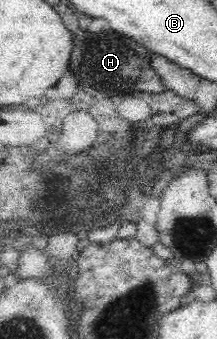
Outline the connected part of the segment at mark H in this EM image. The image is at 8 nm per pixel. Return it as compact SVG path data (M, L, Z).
M109 27L105 32L85 32L83 40L74 36L73 51L70 55L68 71L77 78L79 88L93 96L119 96L135 90L162 92L162 81L150 64L150 52L127 35L119 34Z

